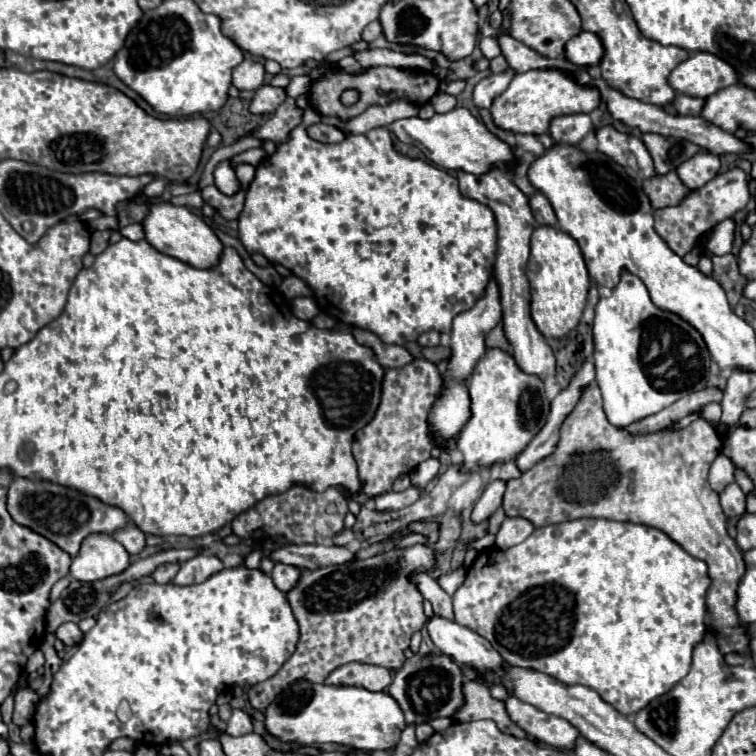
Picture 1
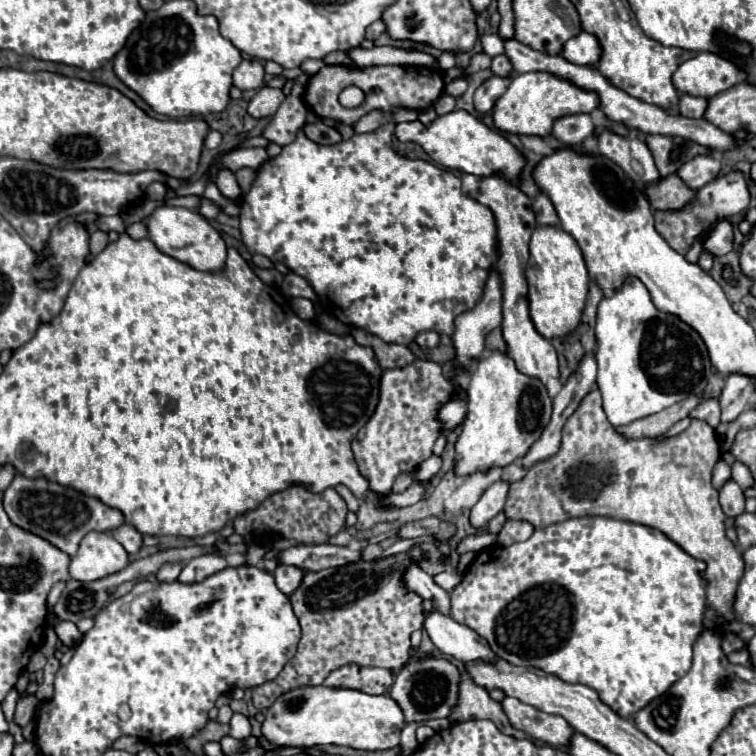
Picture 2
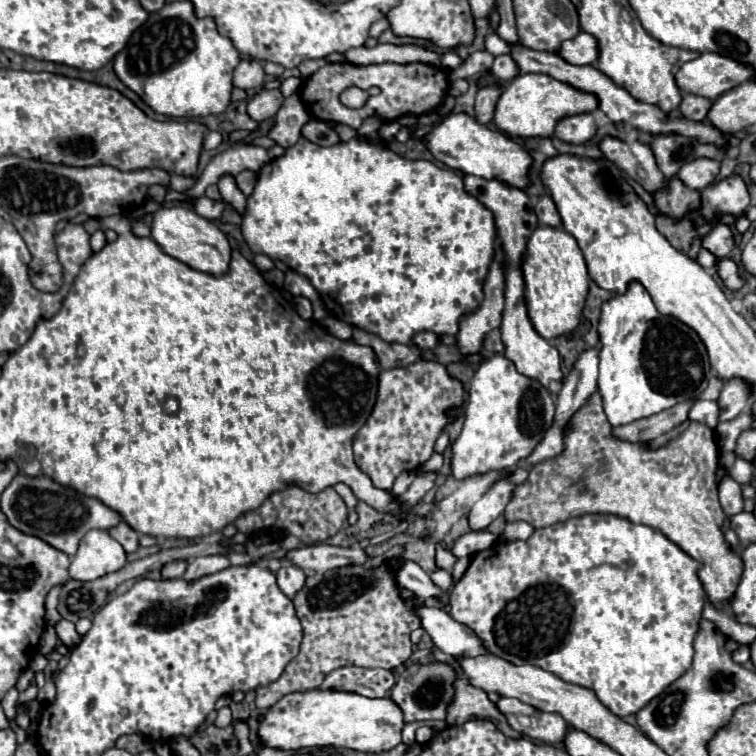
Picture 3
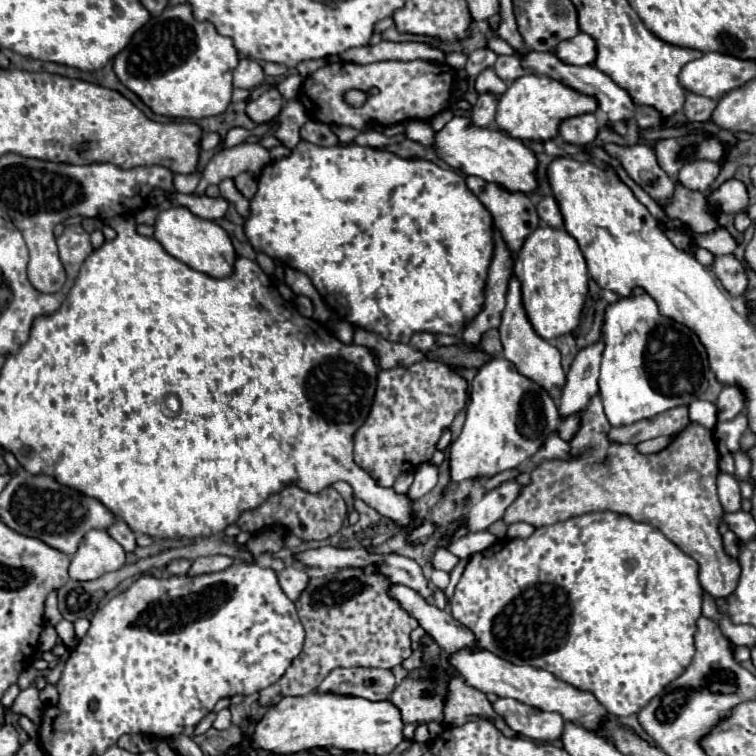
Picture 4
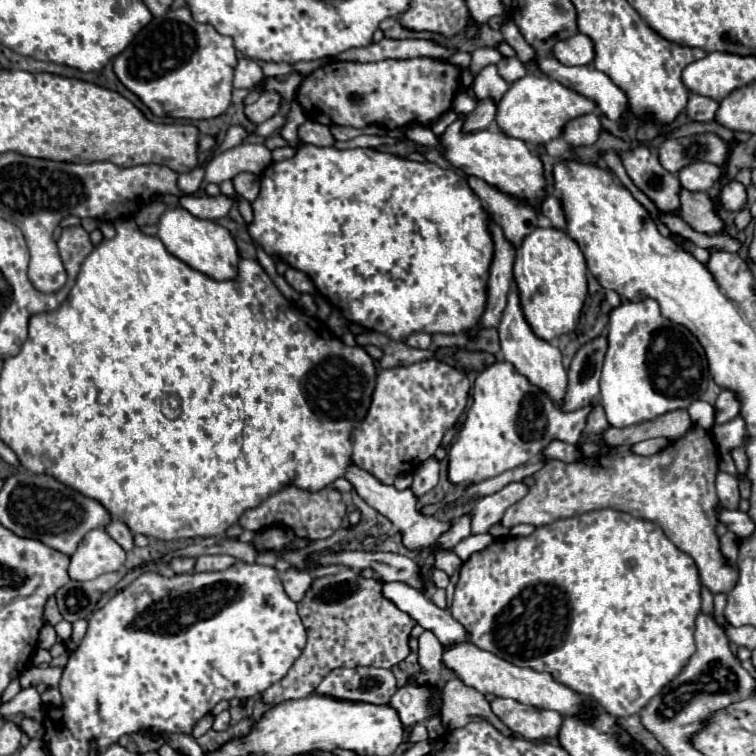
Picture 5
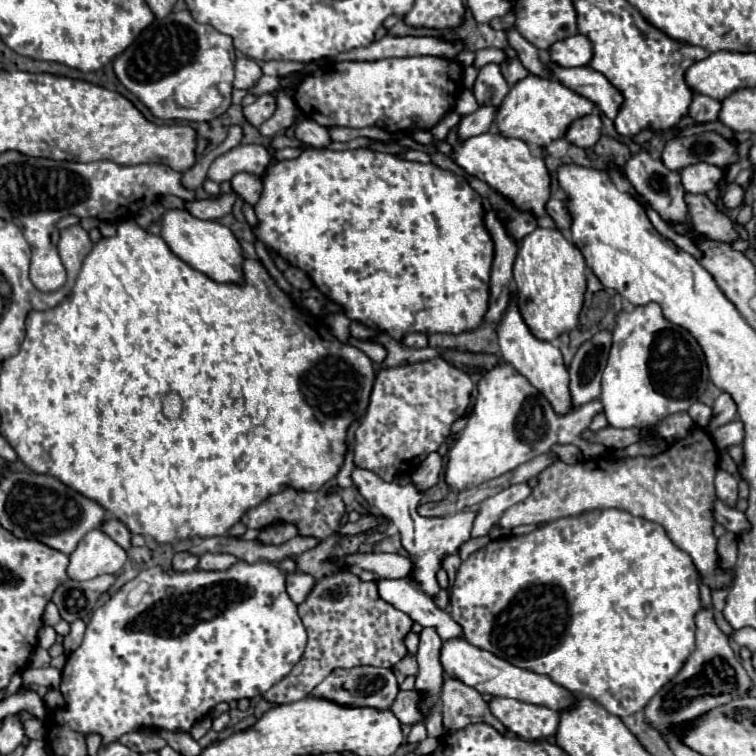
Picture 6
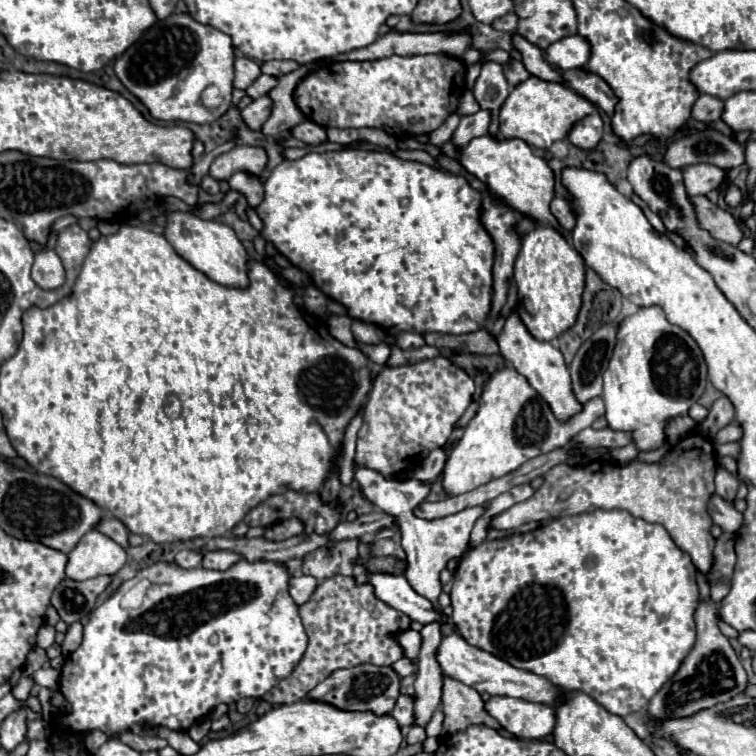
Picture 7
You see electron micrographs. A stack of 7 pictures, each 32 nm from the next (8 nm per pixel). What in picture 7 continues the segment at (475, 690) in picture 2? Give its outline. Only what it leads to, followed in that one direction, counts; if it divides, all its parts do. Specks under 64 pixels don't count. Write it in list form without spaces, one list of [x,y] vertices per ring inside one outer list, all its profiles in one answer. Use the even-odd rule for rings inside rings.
[[[448,676],[444,678],[444,688],[442,688],[442,710],[444,710],[446,734],[462,732],[470,724],[486,724],[490,728],[502,730],[496,718],[492,718],[484,710],[482,696],[474,688],[460,684],[458,680]]]

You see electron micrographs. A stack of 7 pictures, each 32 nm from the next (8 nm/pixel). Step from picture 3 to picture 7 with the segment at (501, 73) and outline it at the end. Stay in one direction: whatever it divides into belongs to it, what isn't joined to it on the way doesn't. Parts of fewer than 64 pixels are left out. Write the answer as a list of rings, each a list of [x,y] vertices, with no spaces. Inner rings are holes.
[[[510,60],[504,64],[504,76],[506,76],[508,84],[514,88],[516,84],[524,82],[530,76],[530,72],[524,68],[524,64],[520,60]]]

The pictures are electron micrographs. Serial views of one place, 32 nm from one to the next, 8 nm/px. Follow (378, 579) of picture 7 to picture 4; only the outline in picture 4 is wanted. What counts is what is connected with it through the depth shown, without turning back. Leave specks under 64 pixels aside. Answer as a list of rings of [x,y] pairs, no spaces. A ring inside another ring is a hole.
[[[392,584],[390,594],[402,604],[404,610],[408,610],[420,622],[420,626],[426,630],[426,634],[432,636],[432,640],[440,646],[444,654],[454,654],[464,648],[478,650],[472,630],[464,628],[464,624],[454,620],[448,610],[430,606],[418,592],[400,584]]]

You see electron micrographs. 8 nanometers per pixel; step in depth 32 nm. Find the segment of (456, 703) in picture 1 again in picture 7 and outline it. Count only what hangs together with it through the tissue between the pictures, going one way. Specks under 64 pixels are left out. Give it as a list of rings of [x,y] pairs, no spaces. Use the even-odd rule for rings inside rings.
[[[400,694],[392,710],[392,716],[398,720],[400,726],[412,726],[414,724],[414,698],[410,694]]]

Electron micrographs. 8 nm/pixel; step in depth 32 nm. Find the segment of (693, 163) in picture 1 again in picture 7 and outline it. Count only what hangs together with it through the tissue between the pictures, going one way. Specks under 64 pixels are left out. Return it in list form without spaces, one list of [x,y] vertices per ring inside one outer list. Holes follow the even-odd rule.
[[[694,164],[684,168],[682,172],[684,172],[684,186],[688,188],[690,196],[708,194],[710,190],[716,190],[726,178],[726,172],[712,164]]]

